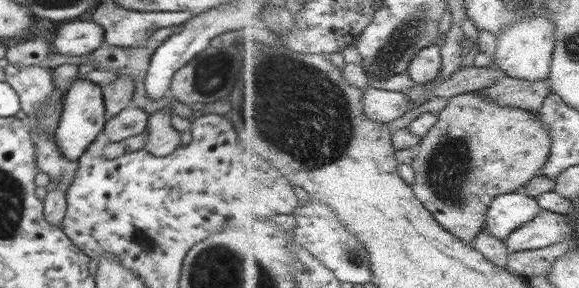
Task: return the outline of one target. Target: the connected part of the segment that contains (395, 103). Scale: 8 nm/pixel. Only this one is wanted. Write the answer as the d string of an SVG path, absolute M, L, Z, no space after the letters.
M367 88L365 105L368 116L380 122L394 122L413 109L408 92Z

